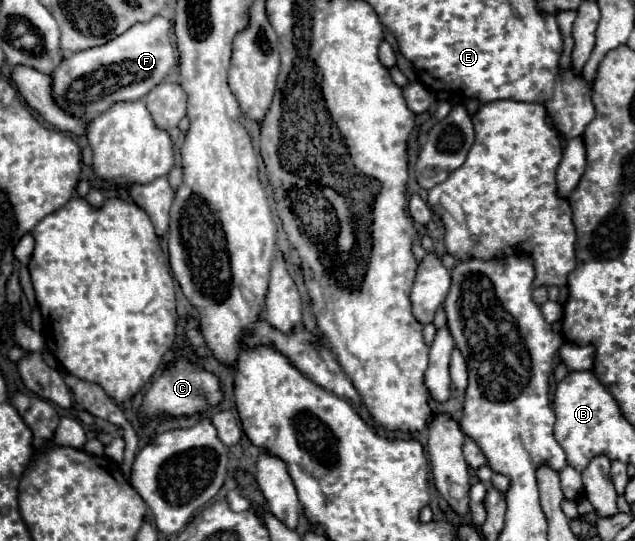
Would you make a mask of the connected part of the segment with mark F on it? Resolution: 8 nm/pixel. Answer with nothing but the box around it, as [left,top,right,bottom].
[51,16,177,118]

